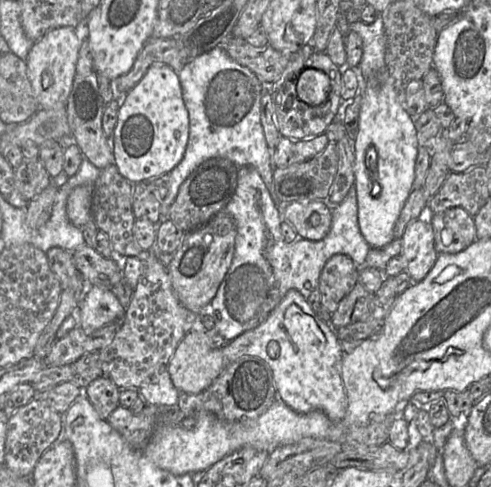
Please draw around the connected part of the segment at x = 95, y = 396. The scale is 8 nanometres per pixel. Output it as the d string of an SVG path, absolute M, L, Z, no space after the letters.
M104 375L93 380L84 389L84 394L104 420L107 420L119 405L119 392L119 387Z

